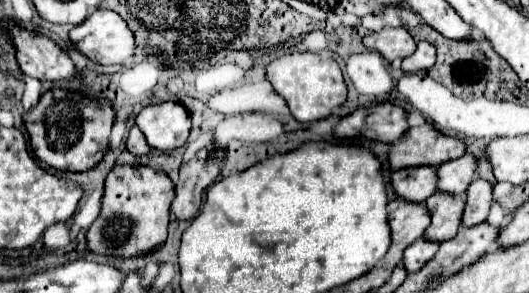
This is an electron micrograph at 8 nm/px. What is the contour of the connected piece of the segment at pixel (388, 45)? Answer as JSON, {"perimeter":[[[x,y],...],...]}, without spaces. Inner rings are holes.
{"perimeter":[[[383,27],[377,33],[367,33],[363,37],[363,45],[367,49],[379,51],[389,63],[397,57],[407,57],[415,51],[415,41],[403,27]]]}

